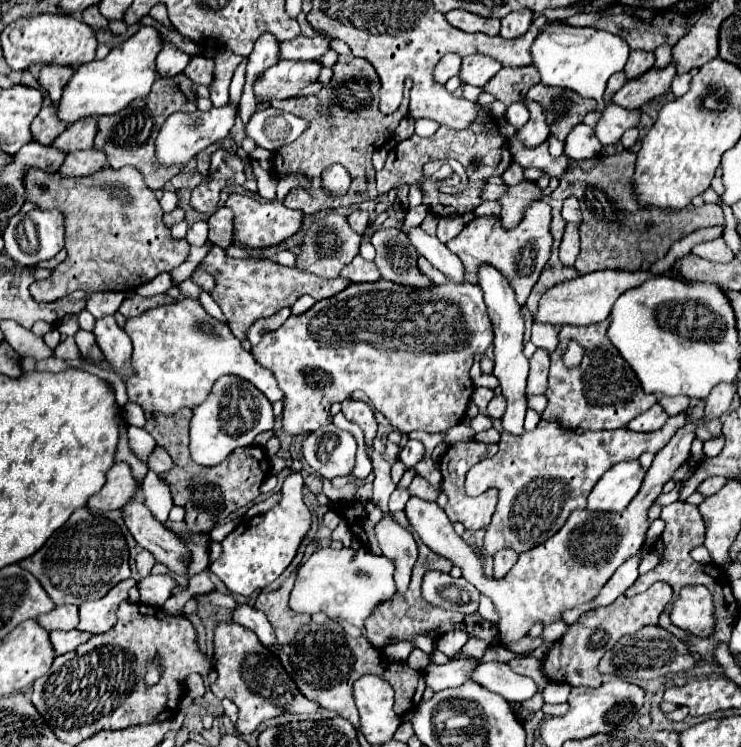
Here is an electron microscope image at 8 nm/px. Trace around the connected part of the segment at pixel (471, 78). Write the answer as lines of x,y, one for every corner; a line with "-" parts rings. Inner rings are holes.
472,54
462,58
458,78
462,80
462,84
482,88
500,68
502,66
498,66
498,62
490,62
490,58
482,58
482,54

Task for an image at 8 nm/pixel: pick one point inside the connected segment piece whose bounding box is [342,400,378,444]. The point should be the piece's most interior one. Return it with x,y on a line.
360,413

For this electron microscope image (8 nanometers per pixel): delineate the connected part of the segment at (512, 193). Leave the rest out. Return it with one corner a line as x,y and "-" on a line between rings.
520,182
518,186
512,186
506,190
504,196
498,198
500,202
500,220
506,228
514,228
518,224
518,218
524,210
524,204
528,202
526,194
526,182

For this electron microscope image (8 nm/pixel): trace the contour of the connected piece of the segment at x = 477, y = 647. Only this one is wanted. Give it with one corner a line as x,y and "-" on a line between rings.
470,638
470,640
464,644
462,652
464,652
468,658
476,658
476,660
480,660
480,658
486,654
486,650
488,650
488,648
490,648
490,644
488,644
486,640

